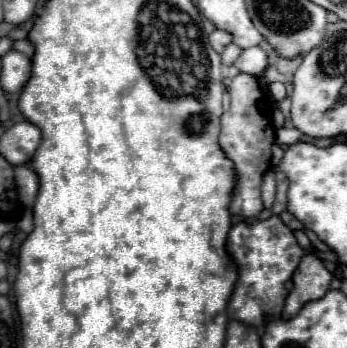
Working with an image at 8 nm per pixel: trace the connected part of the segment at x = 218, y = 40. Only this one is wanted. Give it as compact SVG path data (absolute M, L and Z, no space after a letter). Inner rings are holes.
M214 30L212 34L208 34L208 42L210 42L210 46L212 46L218 54L222 54L224 46L226 46L228 42L232 42L232 36L230 36L228 32L224 32L224 30Z

